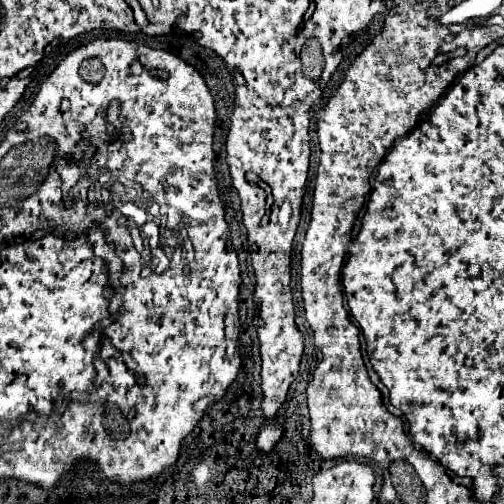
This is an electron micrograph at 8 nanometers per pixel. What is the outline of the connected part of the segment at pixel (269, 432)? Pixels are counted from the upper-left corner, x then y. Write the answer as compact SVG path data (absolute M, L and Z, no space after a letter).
M263 427L263 431L257 437L257 445L261 451L269 453L273 449L273 445L279 441L281 437L281 429L279 427Z

